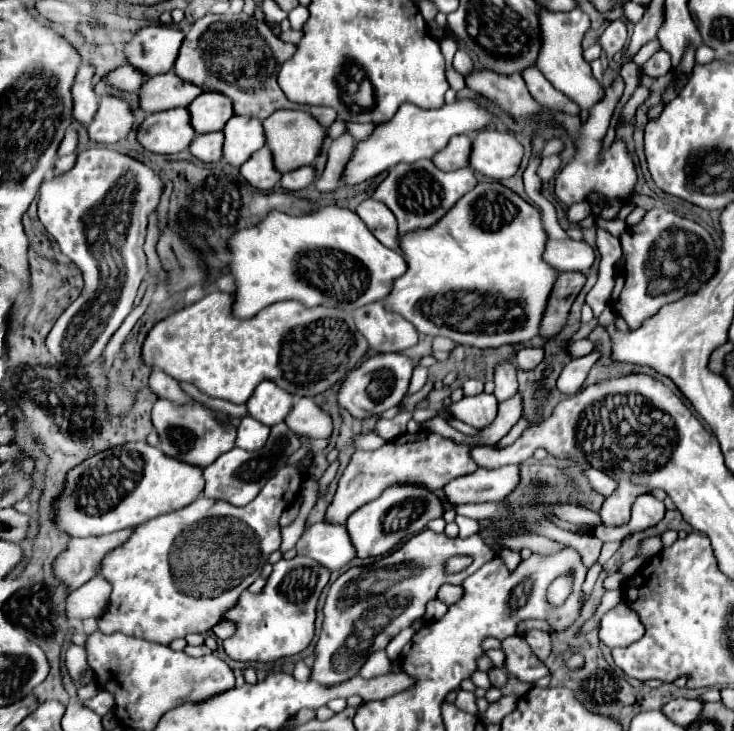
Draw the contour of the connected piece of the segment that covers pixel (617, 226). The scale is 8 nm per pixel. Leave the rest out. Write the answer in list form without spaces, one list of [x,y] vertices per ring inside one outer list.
[[[594,215],[594,221],[598,227],[610,232],[613,236],[619,238],[627,226],[622,219],[605,220],[600,215]]]

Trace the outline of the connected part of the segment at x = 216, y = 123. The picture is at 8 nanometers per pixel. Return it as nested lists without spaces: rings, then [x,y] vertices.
[[[202,92],[194,102],[188,106],[190,110],[190,124],[194,124],[194,132],[220,132],[232,112],[230,98],[218,92]]]

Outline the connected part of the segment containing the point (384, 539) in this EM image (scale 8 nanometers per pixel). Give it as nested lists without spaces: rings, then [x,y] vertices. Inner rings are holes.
[[[398,484],[386,488],[376,500],[368,502],[358,512],[350,514],[350,518],[346,520],[346,528],[350,532],[358,558],[382,556],[394,550],[404,540],[404,536],[420,534],[432,518],[442,518],[442,514],[442,500],[432,490],[426,490],[422,486]]]

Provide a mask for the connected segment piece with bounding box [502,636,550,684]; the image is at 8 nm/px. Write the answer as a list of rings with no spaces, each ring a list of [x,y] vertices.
[[[510,636],[502,640],[502,652],[506,656],[504,670],[522,682],[536,682],[542,676],[550,676],[550,670],[534,656],[526,654],[526,640],[522,636]]]

